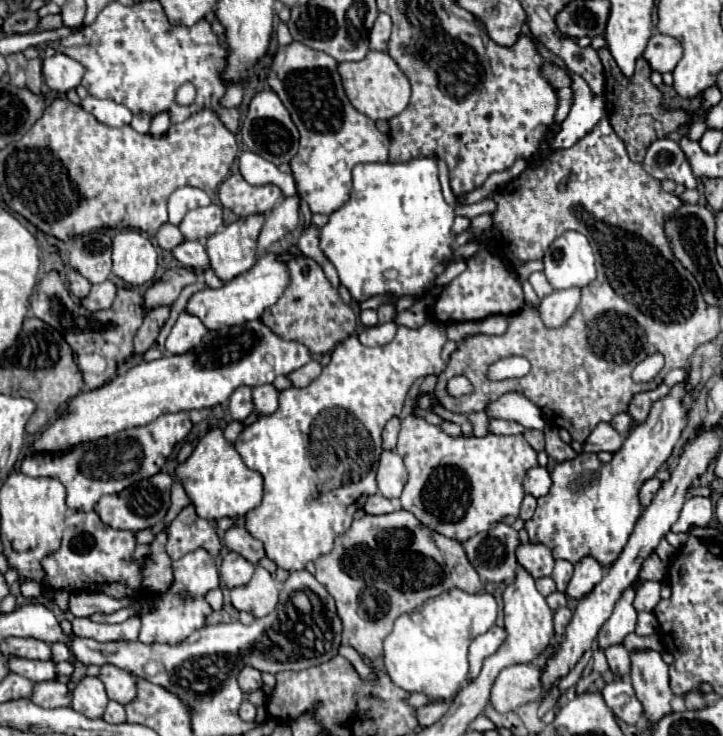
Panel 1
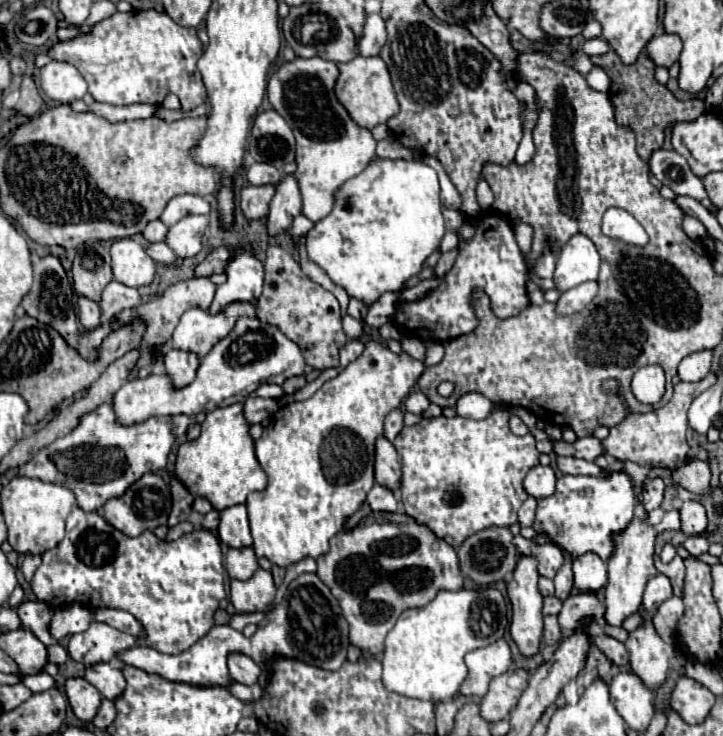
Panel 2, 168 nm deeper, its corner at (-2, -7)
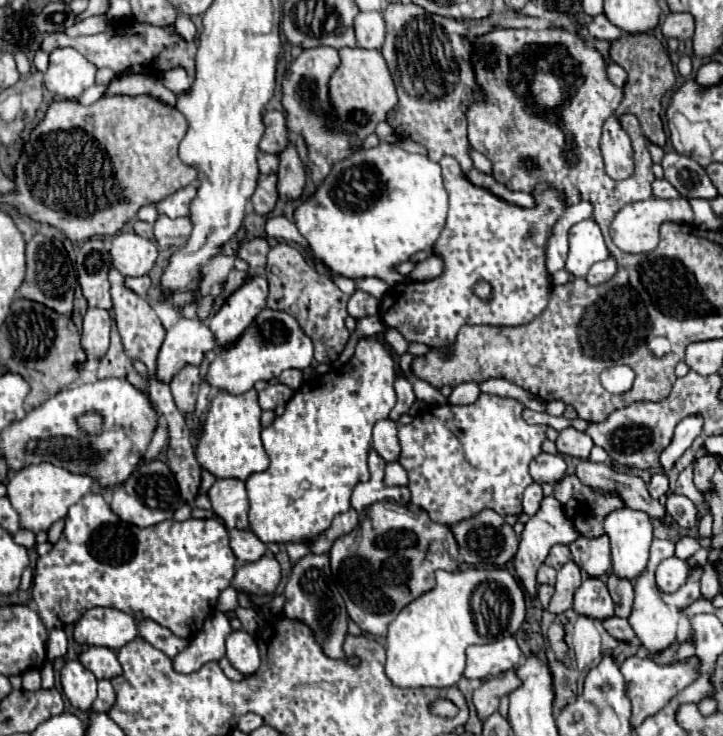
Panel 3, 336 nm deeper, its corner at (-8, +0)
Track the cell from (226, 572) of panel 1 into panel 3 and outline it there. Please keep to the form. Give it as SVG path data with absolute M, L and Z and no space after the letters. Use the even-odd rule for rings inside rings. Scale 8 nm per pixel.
M231 529L229 537L231 537L231 549L241 563L253 563L261 559L267 551L267 545L261 543L251 531Z

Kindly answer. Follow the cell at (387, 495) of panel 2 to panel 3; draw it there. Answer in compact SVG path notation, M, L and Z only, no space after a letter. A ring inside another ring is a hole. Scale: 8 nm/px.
M389 463L385 469L385 479L383 483L387 487L405 487L409 483L407 479L407 471L399 465L399 463Z

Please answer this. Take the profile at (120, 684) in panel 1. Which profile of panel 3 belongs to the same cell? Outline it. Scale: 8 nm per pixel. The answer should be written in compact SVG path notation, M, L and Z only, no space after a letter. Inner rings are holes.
M89 647L79 655L79 661L97 677L97 679L113 679L121 675L121 665L117 661L117 653L107 647Z

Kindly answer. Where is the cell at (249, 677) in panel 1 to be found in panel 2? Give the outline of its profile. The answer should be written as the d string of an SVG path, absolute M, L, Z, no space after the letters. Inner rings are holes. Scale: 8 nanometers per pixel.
M231 652L227 658L227 664L229 664L231 678L241 684L255 684L259 674L263 672L249 656L245 656L241 652Z

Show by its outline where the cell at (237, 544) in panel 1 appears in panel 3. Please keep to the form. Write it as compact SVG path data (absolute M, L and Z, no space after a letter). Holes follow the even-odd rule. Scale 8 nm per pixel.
M217 479L209 489L213 513L227 529L249 531L249 497L245 483L237 479Z

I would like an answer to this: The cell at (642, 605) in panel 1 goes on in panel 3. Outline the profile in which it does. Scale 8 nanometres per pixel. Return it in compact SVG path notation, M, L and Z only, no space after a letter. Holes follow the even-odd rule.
M669 557L659 563L659 567L655 571L655 579L657 579L657 585L661 591L673 593L687 579L687 563L677 557Z

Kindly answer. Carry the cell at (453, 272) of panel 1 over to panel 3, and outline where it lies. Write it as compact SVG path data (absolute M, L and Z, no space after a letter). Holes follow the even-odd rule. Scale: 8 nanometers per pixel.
M359 339L355 355L349 361L349 371L335 369L315 379L305 381L285 405L283 415L263 429L261 439L271 465L263 473L251 475L245 485L249 493L249 523L251 531L263 543L303 543L311 545L321 533L331 527L335 515L345 513L351 503L351 491L357 483L369 479L367 457L371 451L371 431L373 425L389 417L397 397L395 397L395 359L387 345L379 339Z

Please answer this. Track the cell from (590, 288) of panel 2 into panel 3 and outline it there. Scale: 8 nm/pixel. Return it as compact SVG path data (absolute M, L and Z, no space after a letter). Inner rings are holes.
M609 257L609 259L601 261L601 263L595 263L595 265L589 269L585 281L587 281L589 285L601 285L601 283L609 281L609 279L615 275L615 271L617 271L617 263L615 263L613 257Z

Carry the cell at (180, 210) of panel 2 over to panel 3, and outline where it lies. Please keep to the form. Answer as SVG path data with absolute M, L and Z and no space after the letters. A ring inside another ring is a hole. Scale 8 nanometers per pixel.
M189 185L189 187L185 187L185 189L179 189L177 193L169 195L169 197L163 199L161 203L157 203L155 207L157 207L157 211L159 211L161 215L167 215L167 217L171 217L171 219L175 219L175 217L185 217L185 215L189 215L189 205L191 205L191 201L195 199L195 195L197 195L197 187L195 187L195 185Z

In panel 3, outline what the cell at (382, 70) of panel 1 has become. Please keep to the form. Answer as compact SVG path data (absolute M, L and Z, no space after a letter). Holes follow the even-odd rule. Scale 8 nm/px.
M341 49L341 65L331 75L329 81L329 97L337 113L335 129L337 131L353 131L359 137L367 137L375 133L377 123L385 121L387 113L397 105L397 93L393 77L389 75L387 63L379 51L369 49Z

